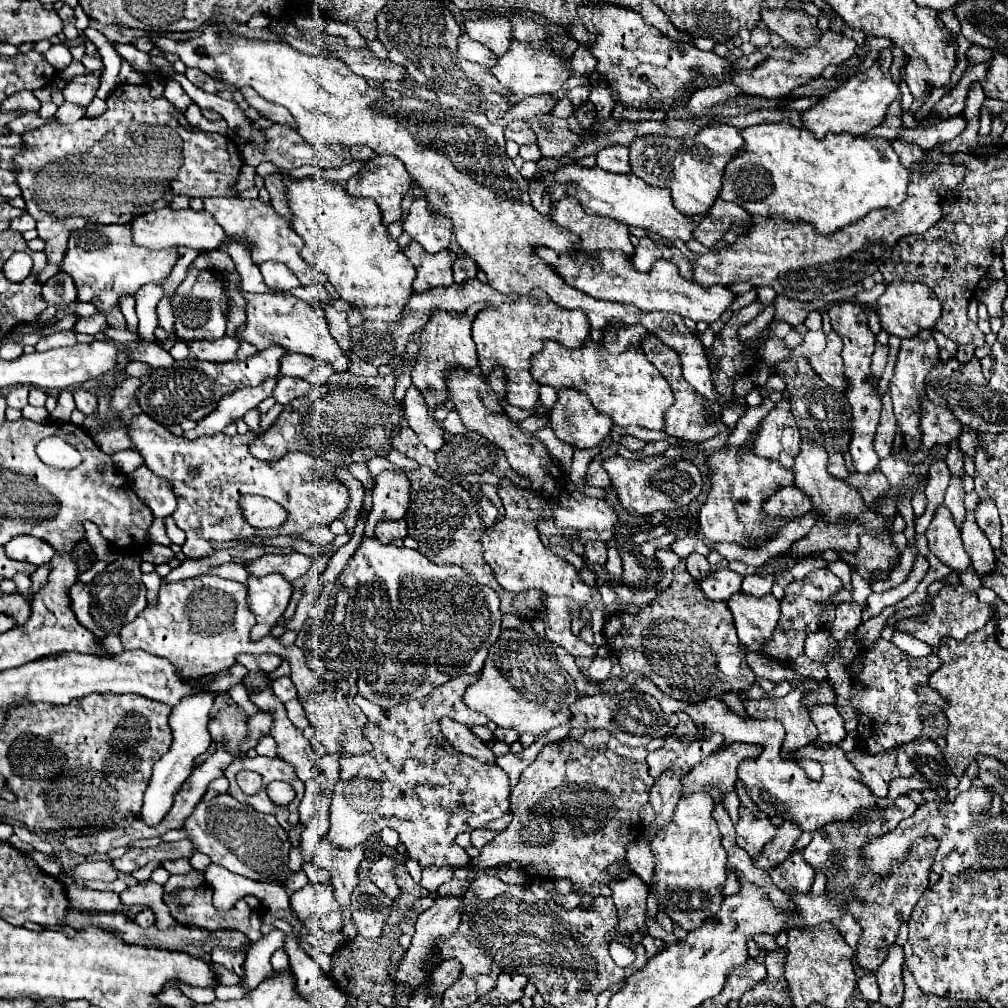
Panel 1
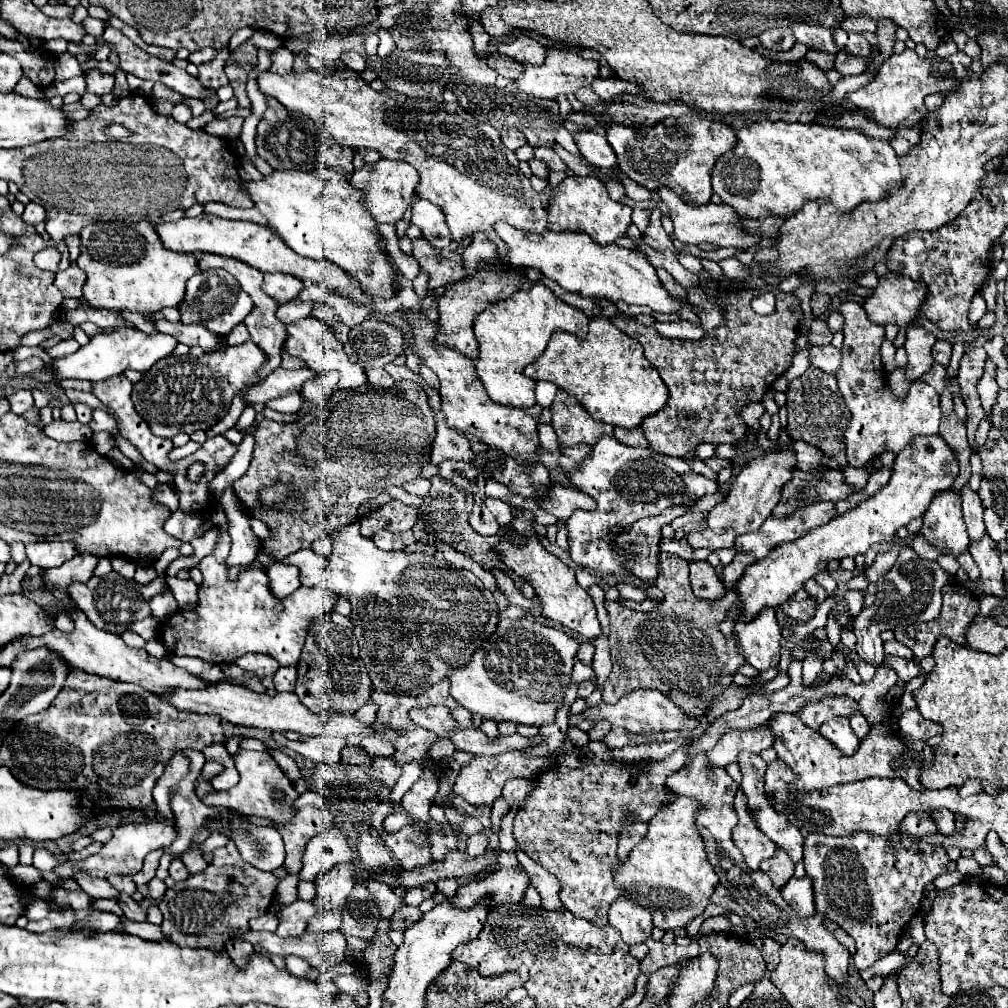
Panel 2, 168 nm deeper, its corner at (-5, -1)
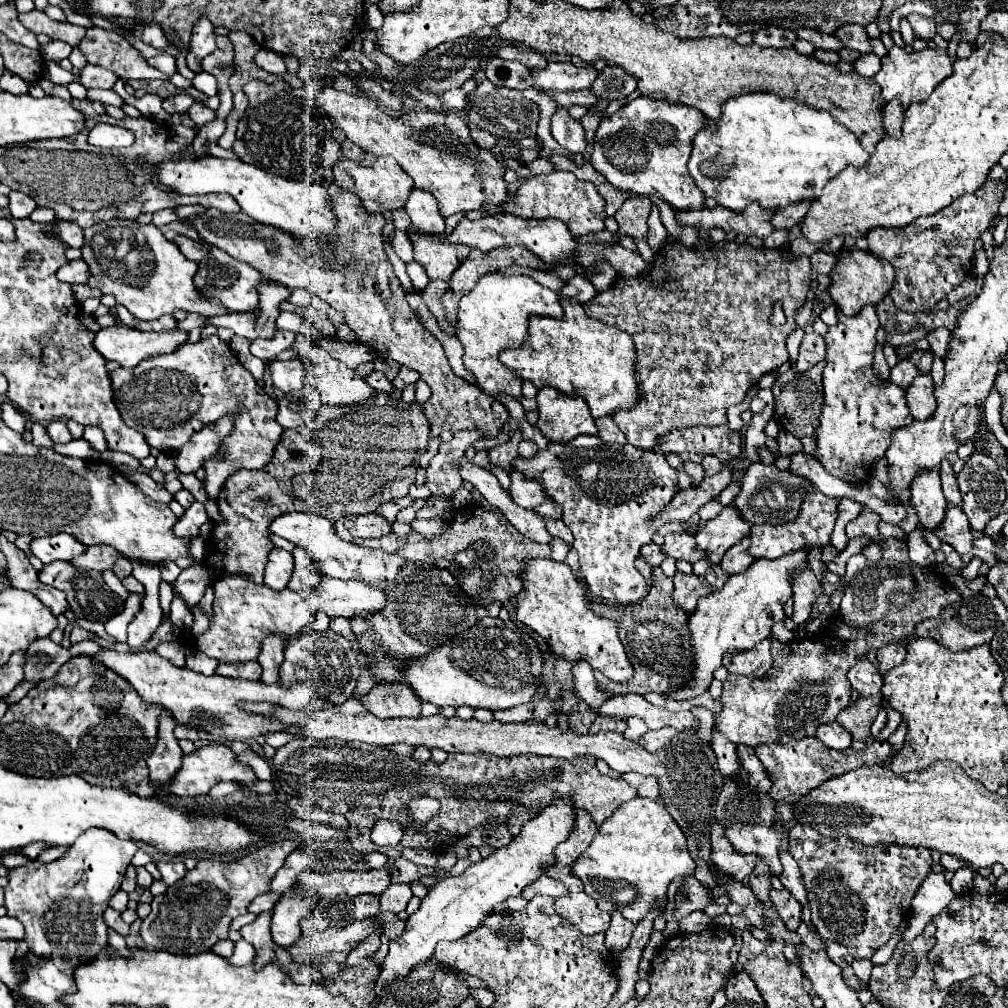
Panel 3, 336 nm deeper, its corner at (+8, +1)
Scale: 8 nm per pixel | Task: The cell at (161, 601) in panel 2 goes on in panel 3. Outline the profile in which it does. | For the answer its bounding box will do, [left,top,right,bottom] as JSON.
[105,593,139,643]

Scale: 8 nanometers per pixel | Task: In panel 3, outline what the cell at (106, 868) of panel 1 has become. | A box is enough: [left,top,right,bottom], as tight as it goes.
[109,891,129,913]

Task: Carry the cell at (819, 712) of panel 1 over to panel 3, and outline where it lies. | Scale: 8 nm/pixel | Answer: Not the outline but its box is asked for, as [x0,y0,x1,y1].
[817,723,851,751]

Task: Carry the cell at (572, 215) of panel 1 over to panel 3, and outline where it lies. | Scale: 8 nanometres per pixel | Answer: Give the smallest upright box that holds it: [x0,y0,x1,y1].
[505,171,605,235]

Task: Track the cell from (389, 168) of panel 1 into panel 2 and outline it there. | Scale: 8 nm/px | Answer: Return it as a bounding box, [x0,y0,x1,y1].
[350,159,420,223]

